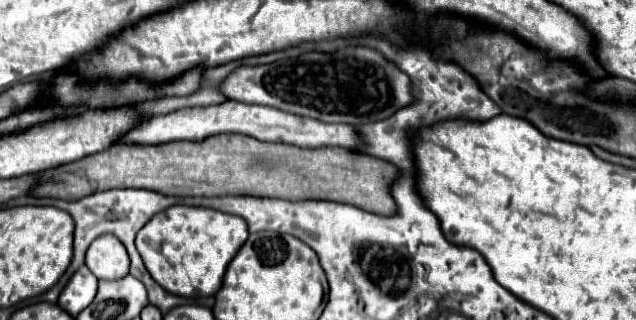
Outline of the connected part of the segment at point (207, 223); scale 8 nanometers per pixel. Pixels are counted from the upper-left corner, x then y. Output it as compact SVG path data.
M176 204L156 214L136 236L136 248L150 270L150 276L170 294L214 296L222 286L222 276L248 238L248 228L234 214L216 212L202 206Z

